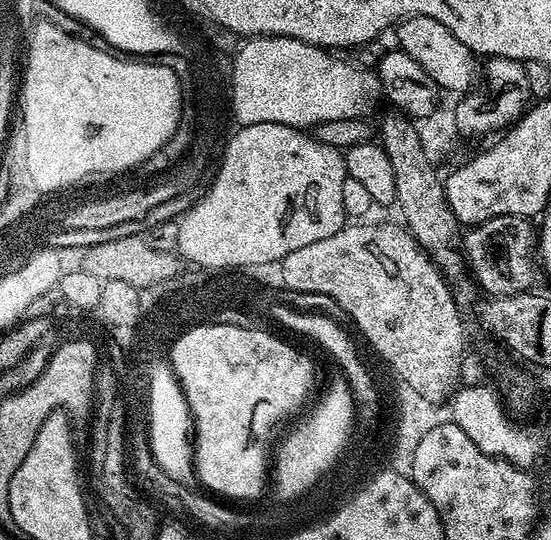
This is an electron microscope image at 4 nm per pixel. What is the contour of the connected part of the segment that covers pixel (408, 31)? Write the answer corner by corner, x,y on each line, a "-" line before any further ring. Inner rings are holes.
406,17
395,26
395,33
398,48
410,55
410,59
414,59
414,63
418,63
418,67
422,67
422,71
426,71
426,75
430,75
441,90
448,92
449,89
455,95
467,94
481,76
482,65
477,54
472,53
470,47
466,47
466,43
462,43
456,32
443,21
429,17

